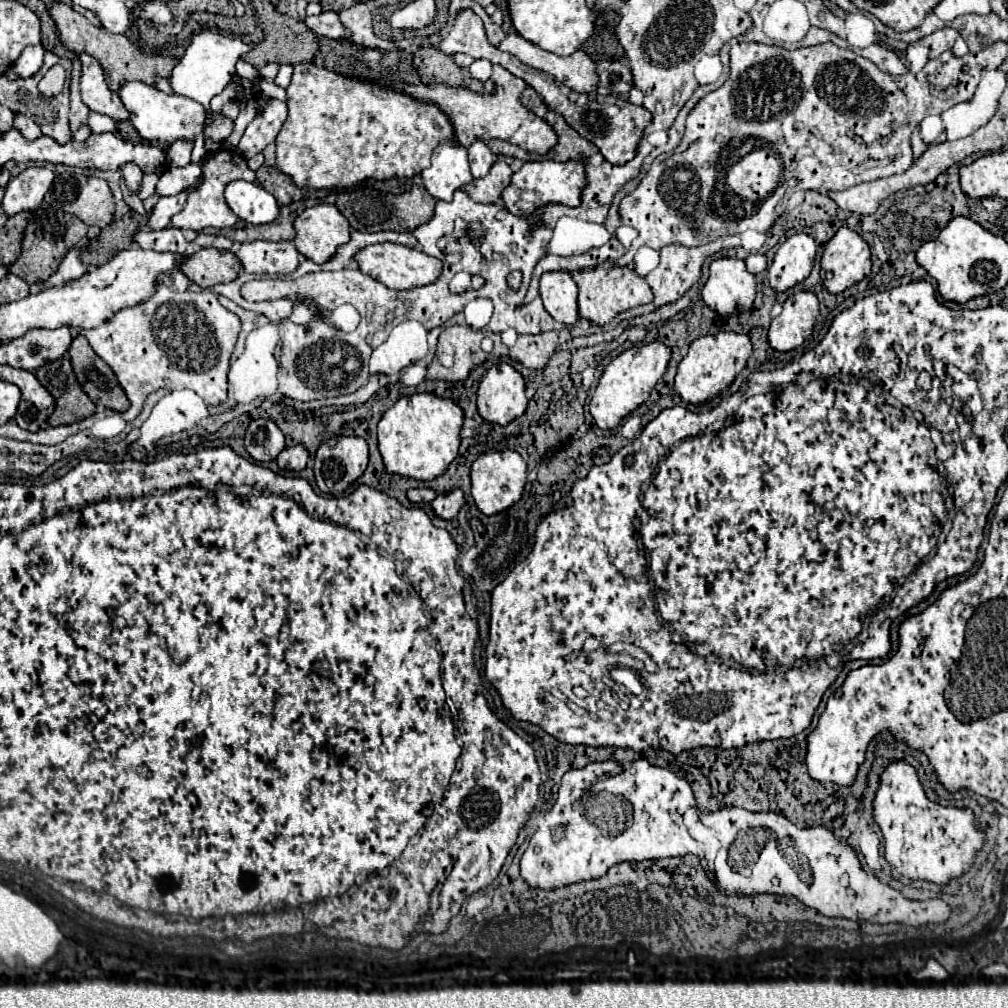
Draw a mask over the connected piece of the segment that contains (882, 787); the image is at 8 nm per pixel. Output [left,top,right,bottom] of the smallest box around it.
[872,759,986,885]

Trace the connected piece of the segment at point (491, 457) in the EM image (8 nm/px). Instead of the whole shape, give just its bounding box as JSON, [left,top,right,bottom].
[470,451,526,515]

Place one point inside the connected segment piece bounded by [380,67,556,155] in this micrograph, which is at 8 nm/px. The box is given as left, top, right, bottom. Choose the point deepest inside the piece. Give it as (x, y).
(475, 117)

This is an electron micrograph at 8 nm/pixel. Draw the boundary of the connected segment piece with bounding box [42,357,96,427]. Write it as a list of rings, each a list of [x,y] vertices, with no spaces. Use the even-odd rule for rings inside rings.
[[[68,357],[46,363],[42,373],[44,373],[44,387],[56,399],[56,409],[48,419],[52,427],[76,423],[94,413],[96,407],[82,391]],[[80,395],[82,395],[82,409],[80,409]]]

